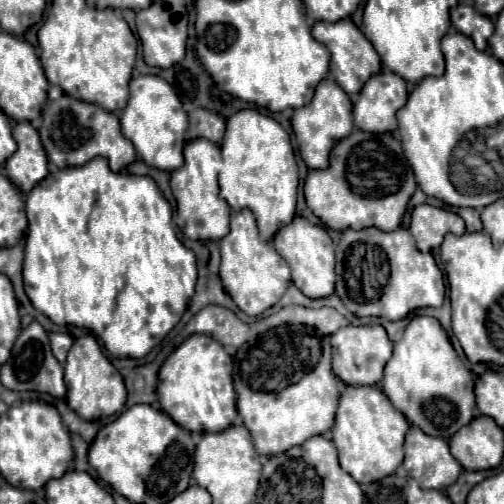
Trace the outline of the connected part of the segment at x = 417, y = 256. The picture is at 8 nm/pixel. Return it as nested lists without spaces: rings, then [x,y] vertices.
[[[377,227],[369,229],[345,229],[337,243],[337,289],[335,293],[345,303],[345,307],[357,317],[383,317],[389,321],[405,319],[411,311],[421,307],[441,307],[445,299],[445,279],[441,269],[437,267],[431,253],[421,253],[413,245],[413,235],[399,227],[391,233],[381,231]]]

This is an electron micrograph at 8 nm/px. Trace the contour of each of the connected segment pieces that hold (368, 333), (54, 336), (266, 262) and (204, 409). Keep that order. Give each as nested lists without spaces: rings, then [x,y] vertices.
[[[347,325],[345,329],[339,329],[331,335],[331,347],[333,347],[333,373],[345,383],[353,387],[361,385],[377,385],[383,379],[385,363],[391,359],[393,343],[389,341],[385,329],[381,325]]]
[[[49,333],[49,339],[51,339],[53,355],[57,357],[59,363],[65,363],[67,353],[69,353],[69,349],[73,345],[73,337],[69,333]]]
[[[243,209],[231,215],[231,231],[219,241],[219,249],[221,249],[219,275],[221,275],[223,287],[245,315],[251,315],[251,317],[261,315],[263,311],[267,311],[281,299],[281,295],[291,283],[289,265],[273,249],[271,243],[259,239],[257,223],[249,209]]]
[[[191,335],[161,365],[157,397],[161,411],[183,429],[197,433],[225,431],[237,417],[231,357],[213,337]]]

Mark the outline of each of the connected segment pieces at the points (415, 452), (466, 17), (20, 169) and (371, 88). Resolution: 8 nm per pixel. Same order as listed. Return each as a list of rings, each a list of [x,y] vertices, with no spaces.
[[[413,427],[405,437],[405,461],[403,461],[403,467],[421,485],[421,489],[439,489],[439,491],[453,485],[457,481],[459,473],[461,473],[461,465],[451,455],[447,441],[441,441],[439,437],[425,437],[425,433],[421,433],[421,429],[413,429]]]
[[[459,3],[451,11],[451,23],[459,33],[473,39],[479,51],[485,51],[487,39],[493,35],[493,23],[489,17],[481,17],[481,13],[477,13],[471,5]]]
[[[17,123],[13,139],[17,141],[17,153],[5,163],[5,173],[21,193],[29,193],[49,175],[47,153],[31,123]]]
[[[381,71],[371,77],[353,105],[353,119],[361,131],[393,133],[397,129],[395,113],[407,101],[407,83],[397,73]]]

